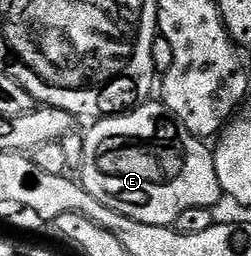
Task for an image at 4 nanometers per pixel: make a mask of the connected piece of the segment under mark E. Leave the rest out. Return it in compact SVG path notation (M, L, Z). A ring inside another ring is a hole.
M148 100L133 110L100 118L92 126L95 127L83 134L83 163L77 174L89 196L97 196L97 200L113 208L113 212L141 220L141 224L174 227L181 212L188 208L210 210L224 197L212 147L172 118L162 101Z

